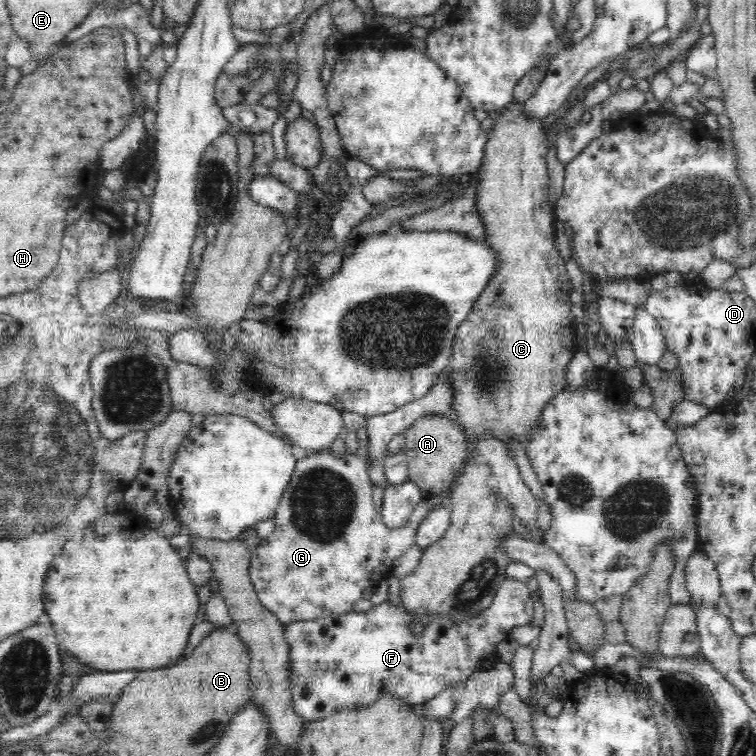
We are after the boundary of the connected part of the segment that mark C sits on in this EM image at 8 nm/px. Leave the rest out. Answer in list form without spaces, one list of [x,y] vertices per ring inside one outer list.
[[[513,102],[502,109],[503,113],[500,118],[495,121],[492,128],[492,133],[488,135],[486,149],[484,150],[484,158],[482,158],[482,164],[478,172],[478,181],[476,184],[476,196],[477,196],[477,210],[479,216],[484,223],[486,229],[486,238],[484,243],[492,247],[492,251],[496,251],[496,257],[498,257],[498,268],[494,272],[494,276],[490,278],[488,286],[484,288],[484,292],[478,296],[474,306],[470,311],[470,314],[466,317],[466,320],[460,324],[457,328],[454,339],[454,347],[452,350],[452,360],[448,366],[451,374],[451,387],[454,392],[452,395],[451,405],[453,406],[454,418],[457,418],[457,422],[461,423],[462,428],[465,428],[466,432],[470,434],[470,438],[476,439],[482,438],[484,434],[493,434],[498,436],[498,440],[503,442],[506,447],[510,444],[508,438],[515,438],[525,448],[524,444],[532,438],[532,430],[536,428],[538,420],[540,420],[540,412],[546,408],[548,400],[552,400],[559,392],[564,392],[568,388],[568,381],[566,381],[566,370],[568,370],[568,364],[574,357],[574,354],[578,351],[578,345],[571,338],[574,329],[574,323],[576,322],[572,317],[572,301],[570,301],[570,291],[566,289],[569,277],[566,271],[566,261],[561,260],[560,253],[555,247],[555,226],[557,221],[555,208],[550,204],[548,199],[548,183],[550,176],[548,175],[548,166],[546,165],[546,155],[549,150],[548,132],[543,128],[540,119],[534,120],[524,115],[524,105]]]

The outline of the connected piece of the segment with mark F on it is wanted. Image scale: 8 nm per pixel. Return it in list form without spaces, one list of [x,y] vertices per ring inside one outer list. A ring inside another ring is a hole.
[[[506,578],[487,610],[456,627],[442,617],[424,623],[420,617],[404,611],[402,606],[392,606],[388,601],[367,612],[353,611],[340,617],[290,624],[285,628],[285,636],[290,645],[293,711],[309,722],[326,718],[338,710],[356,710],[370,706],[382,695],[396,697],[413,706],[428,702],[440,692],[465,684],[473,672],[491,669],[498,662],[496,645],[504,640],[511,640],[512,628],[532,623],[535,601],[524,582]],[[418,622],[422,623],[425,631],[421,637],[416,638],[410,627]]]

